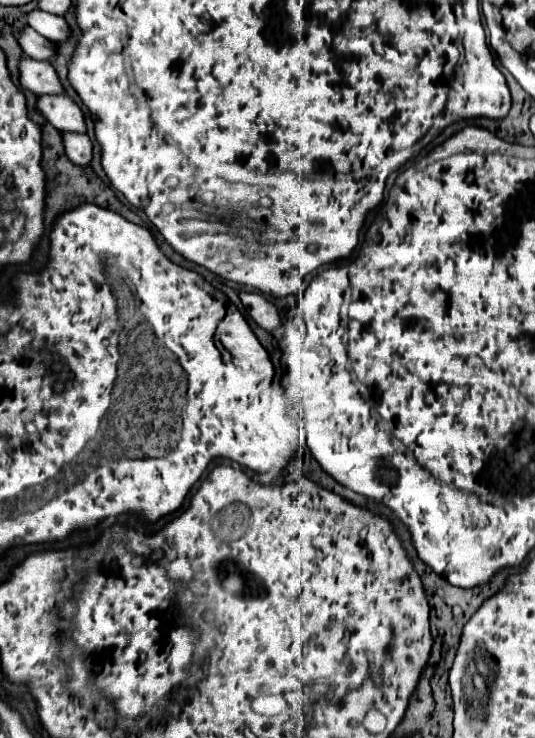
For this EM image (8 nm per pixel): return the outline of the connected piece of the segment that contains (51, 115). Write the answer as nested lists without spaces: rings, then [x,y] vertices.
[[[68,95],[38,97],[38,109],[58,131],[86,133],[86,119],[82,109]]]

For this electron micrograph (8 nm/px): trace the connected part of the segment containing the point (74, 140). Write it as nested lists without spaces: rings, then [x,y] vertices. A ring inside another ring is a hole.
[[[62,133],[66,155],[72,163],[80,167],[90,167],[92,161],[92,141],[88,135],[76,135],[76,133]]]

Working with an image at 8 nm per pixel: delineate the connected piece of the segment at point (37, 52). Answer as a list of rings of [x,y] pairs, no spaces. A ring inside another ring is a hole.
[[[26,27],[18,39],[24,55],[38,59],[38,61],[50,61],[56,55],[54,43],[44,39],[40,33],[36,33],[32,27]]]

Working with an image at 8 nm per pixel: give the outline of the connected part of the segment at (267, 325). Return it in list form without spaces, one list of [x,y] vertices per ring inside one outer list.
[[[240,291],[238,295],[240,295],[240,301],[242,301],[242,305],[246,307],[248,315],[250,315],[262,329],[272,331],[272,329],[276,329],[276,327],[280,325],[276,307],[274,307],[270,301],[266,301],[260,293],[256,293],[256,291]]]

